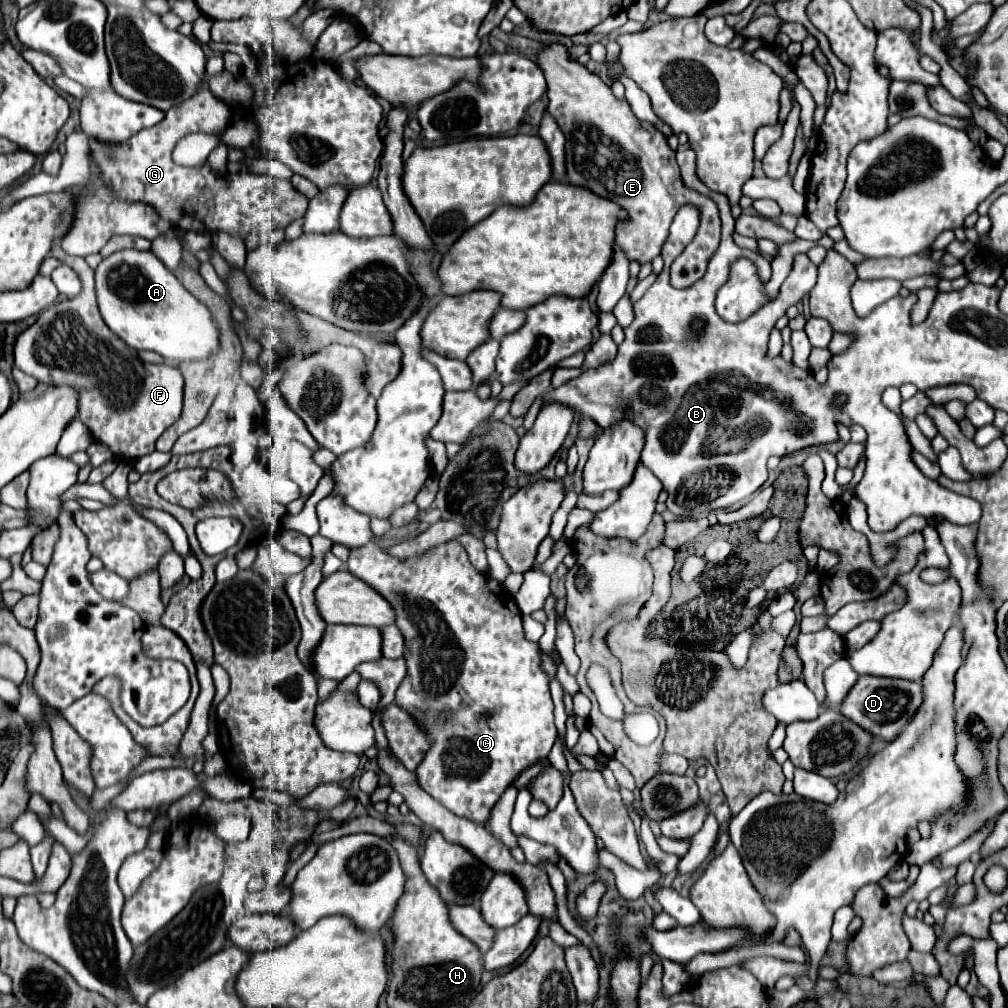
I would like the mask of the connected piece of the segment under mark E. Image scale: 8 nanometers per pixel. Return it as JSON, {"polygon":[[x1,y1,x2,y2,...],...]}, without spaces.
{"polygon":[[563,45,545,47,545,51,539,53,537,59,539,59,541,71,545,73,547,87,549,87,549,91,547,91,547,97,549,97,547,111,557,121,557,125,563,131,565,141,567,141,565,143,567,179,569,179,571,185,585,187,585,189,589,189,591,193,595,193,595,195,599,195,603,199,611,199,613,203,617,203,627,213,627,219,617,223,615,237,617,237,617,243,629,255,629,259,635,259,641,265,647,263,647,261,653,261,661,253,661,247,663,247,663,243,665,243,665,239,669,235,669,225,671,225,673,217,677,215,677,211,683,205,693,205,697,209,703,209,701,223,699,223,699,229,695,233,695,239,685,247,670,269,670,283,673,287,686,288,692,285,703,277,710,257,715,253,715,249,719,247,721,221,719,221,717,205,709,197,699,195,699,193,689,191,689,189,683,187,681,173,679,173,679,167,675,163,675,151,669,149,667,137,661,131,657,131,651,123,637,121,637,117,633,115,629,103,625,99,617,99,611,93,611,89,597,75,587,71,577,61,571,61,569,55,567,55,567,49]]}

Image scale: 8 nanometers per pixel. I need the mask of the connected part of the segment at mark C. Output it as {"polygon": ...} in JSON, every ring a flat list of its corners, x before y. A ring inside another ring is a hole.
{"polygon":[[449,541,445,545,439,545,435,549,431,549,431,553,419,555,419,557,409,557,409,559,397,559,391,557,387,551,383,551,379,545,369,543,365,545,361,551,353,549,349,559,347,559,347,569,359,577,361,581,365,581,367,585,371,585,375,591,379,591,379,595,387,597,387,601,391,601,391,607,395,609,395,625,401,629,403,639,407,641,407,653,403,655,407,661,407,677,403,679,403,683,397,689,397,697,395,703,399,707,403,707,407,713,411,713,415,719,419,719,419,725,427,731,431,743,431,749,427,751,423,763,417,767,417,777,419,777,419,785,433,797,437,799,441,805,445,805,449,811,453,811,459,817,467,817,475,823,485,825,491,817,491,809,495,807,495,803,499,801,499,797,505,793,505,789,517,779,517,775,531,767,533,763,537,763,539,759,547,757,555,737,557,737,557,727,553,723,553,701,551,701,551,693,549,693,549,677,541,667,541,653,539,653,539,645,531,643,525,639,523,627,521,627,521,613,517,609,517,603,511,595,505,593,505,587,495,581,495,579,487,579,483,573,479,573,471,561,469,555,465,551,465,547,459,541],[437,711,445,711,445,721,443,723,431,723,427,715,435,715]]}

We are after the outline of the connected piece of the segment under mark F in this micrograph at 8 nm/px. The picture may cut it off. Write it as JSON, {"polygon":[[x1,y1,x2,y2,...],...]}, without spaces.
{"polygon":[[59,243,51,247,51,255,59,259,63,265,69,265,79,275,83,289,77,297,59,301,57,305,51,305,49,309,45,309,37,317,37,321,17,337,15,349,13,349,15,367,35,377,43,385,75,385,75,389,79,389,79,419,89,427,95,441,103,443,115,455,115,459,133,461,153,453,155,441,159,439,159,435,169,425,173,425,181,415,181,407,183,407,181,371,167,363,161,363,161,365,141,363,135,349,131,349,129,345,123,345,123,341,119,341,119,337,115,337,115,333,107,329,95,299,93,269,85,263,85,259,63,253]]}

